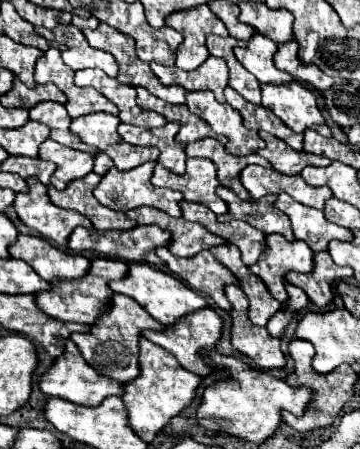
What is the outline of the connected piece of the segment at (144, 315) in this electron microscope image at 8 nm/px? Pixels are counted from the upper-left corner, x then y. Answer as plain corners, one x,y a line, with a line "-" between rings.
114,295
106,315
98,319
98,323
92,325
90,333
74,333
70,339
78,345
80,353
92,365
96,371
102,375
116,379
116,381
132,381
136,375
140,375
140,365
138,365
138,341
142,337
144,329
152,331
166,331
166,325
158,323
148,311
144,311
134,299
128,295

